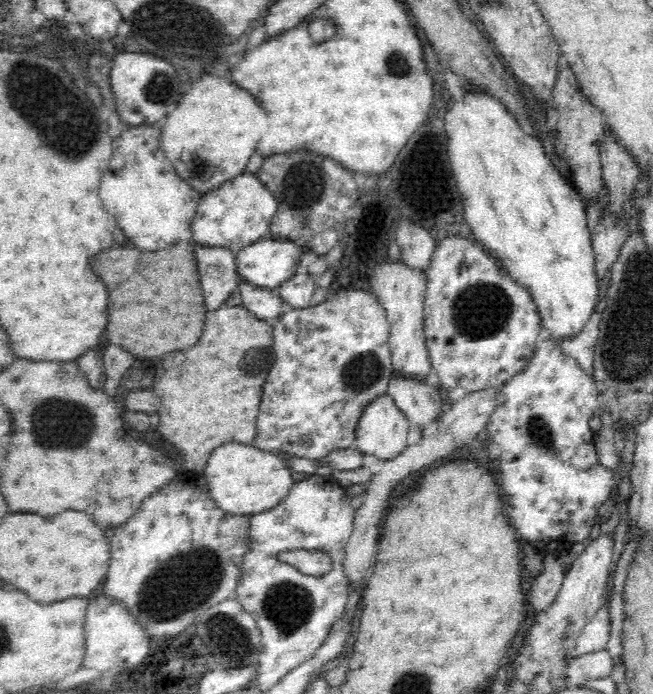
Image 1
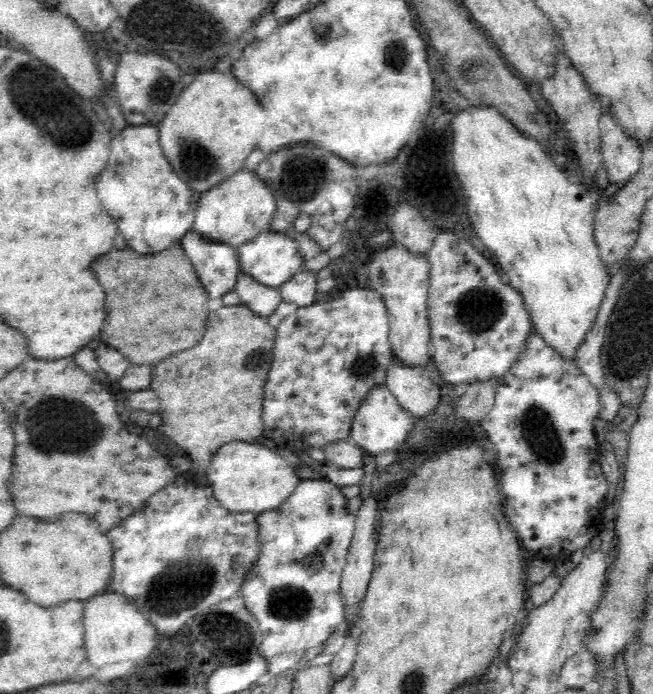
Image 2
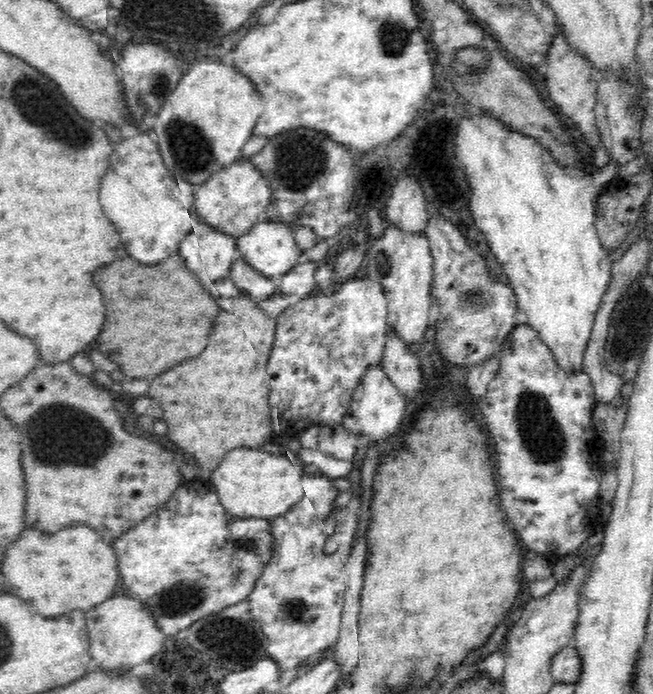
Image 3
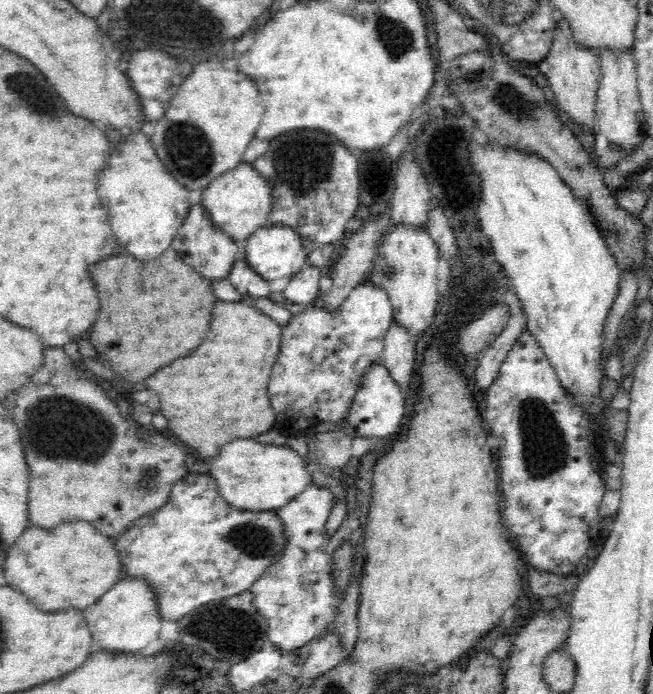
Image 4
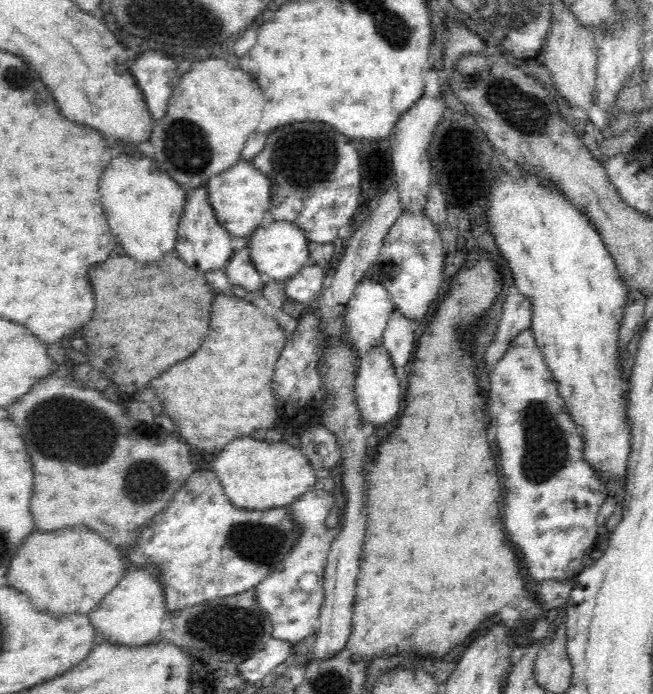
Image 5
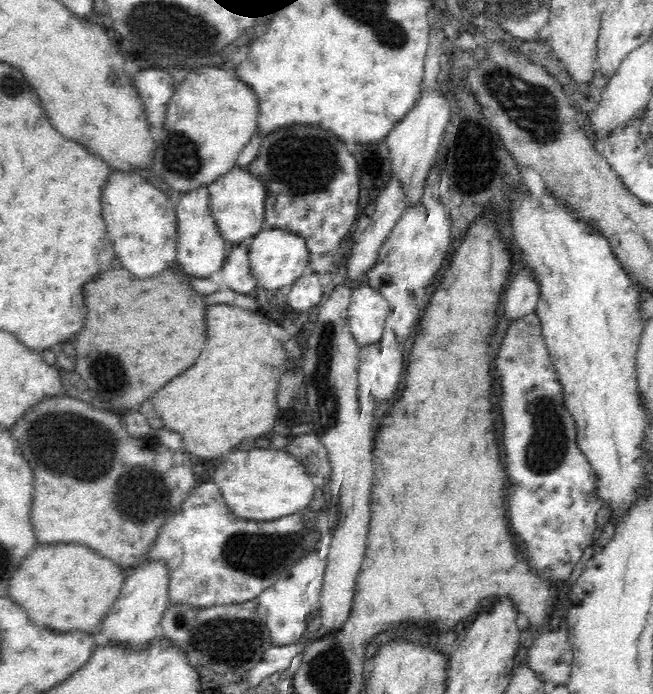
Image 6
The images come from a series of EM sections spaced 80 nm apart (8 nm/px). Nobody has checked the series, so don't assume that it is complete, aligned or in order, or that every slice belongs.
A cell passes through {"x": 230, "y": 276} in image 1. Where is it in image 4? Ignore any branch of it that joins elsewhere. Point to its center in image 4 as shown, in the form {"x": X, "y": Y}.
{"x": 208, "y": 250}

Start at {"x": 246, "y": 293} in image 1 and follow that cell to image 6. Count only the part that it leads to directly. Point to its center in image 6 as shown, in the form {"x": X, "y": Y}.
{"x": 236, "y": 271}

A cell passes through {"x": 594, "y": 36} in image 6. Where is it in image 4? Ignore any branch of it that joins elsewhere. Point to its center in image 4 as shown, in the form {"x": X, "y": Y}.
{"x": 573, "y": 75}

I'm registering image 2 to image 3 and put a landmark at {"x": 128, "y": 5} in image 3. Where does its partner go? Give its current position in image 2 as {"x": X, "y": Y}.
{"x": 131, "y": 13}

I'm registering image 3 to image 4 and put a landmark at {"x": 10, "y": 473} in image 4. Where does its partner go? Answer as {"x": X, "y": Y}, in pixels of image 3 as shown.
{"x": 13, "y": 481}

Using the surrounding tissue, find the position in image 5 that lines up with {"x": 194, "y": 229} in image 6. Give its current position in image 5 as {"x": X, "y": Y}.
{"x": 197, "y": 217}

